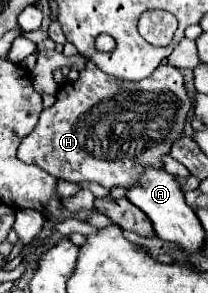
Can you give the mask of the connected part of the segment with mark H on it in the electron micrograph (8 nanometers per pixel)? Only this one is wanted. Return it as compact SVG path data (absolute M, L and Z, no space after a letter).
M91 61L79 73L79 79L73 83L63 83L57 93L55 105L43 109L41 119L31 135L27 135L17 151L17 157L23 163L39 165L57 179L81 183L99 183L107 189L111 187L131 187L145 165L161 167L161 155L171 149L173 141L183 133L187 113L191 109L191 99L183 87L183 75L171 65L159 65L153 75L143 81L123 81L101 73Z

